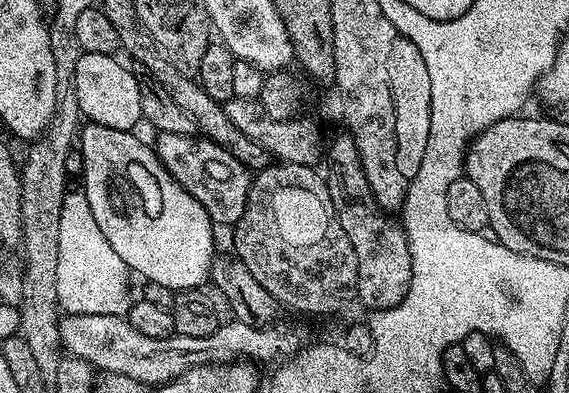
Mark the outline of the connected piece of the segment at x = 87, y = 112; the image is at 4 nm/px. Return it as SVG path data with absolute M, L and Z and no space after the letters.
M81 53L78 60L78 68L74 68L74 92L78 96L78 108L81 115L88 122L105 125L108 128L131 131L133 128L136 128L136 125L141 125L142 122L140 79L135 73L132 75L118 59L119 57L113 55Z

